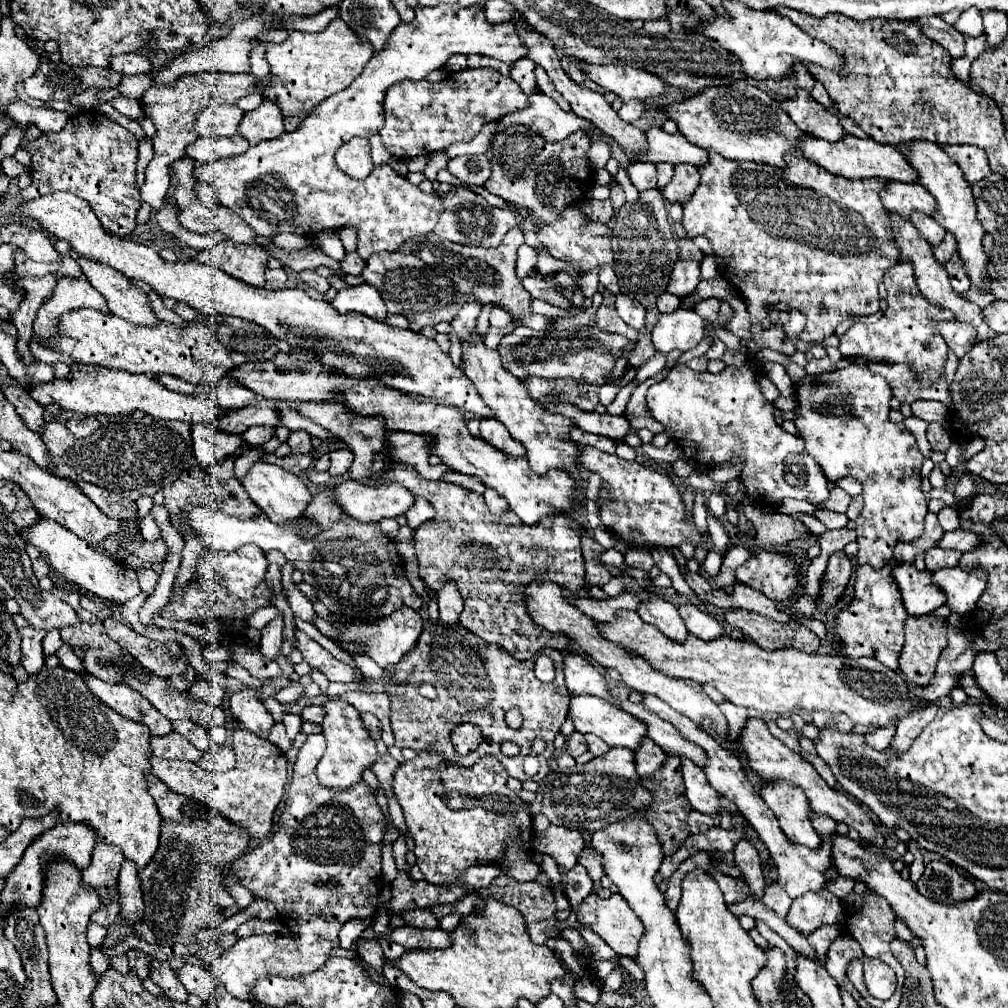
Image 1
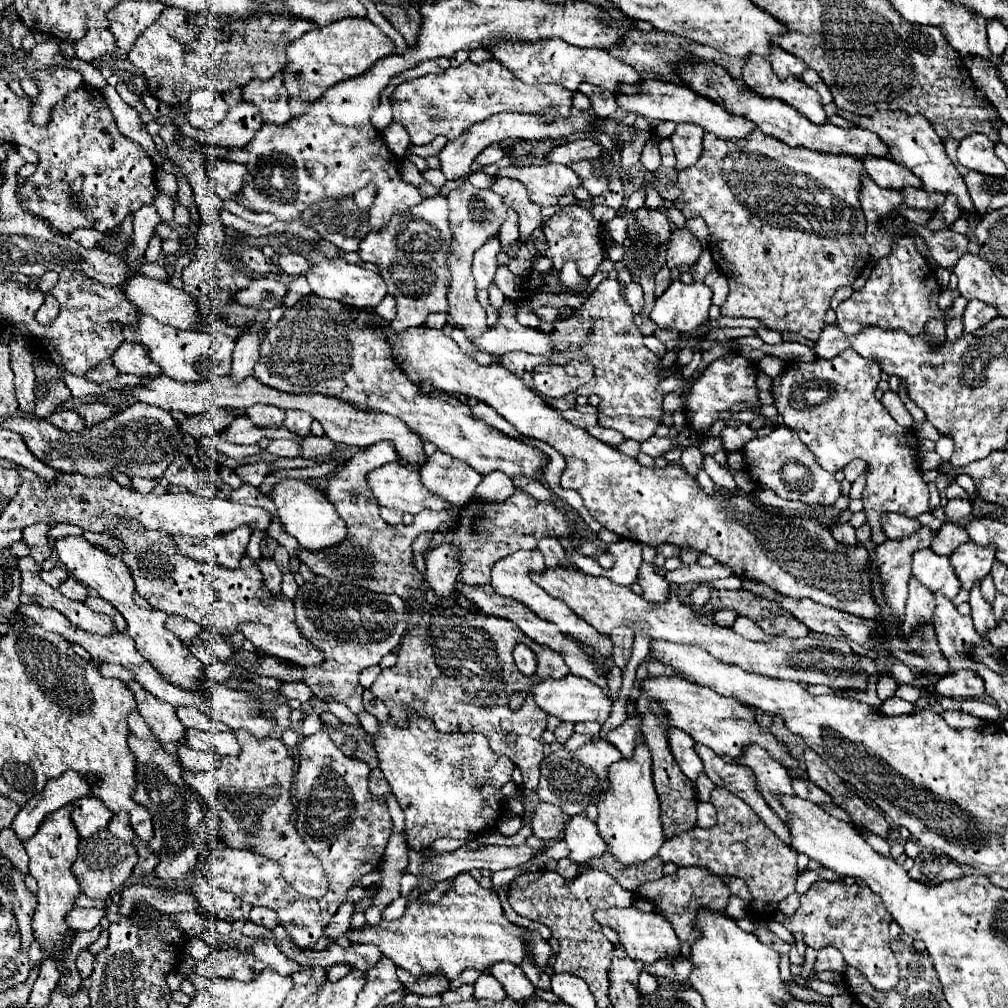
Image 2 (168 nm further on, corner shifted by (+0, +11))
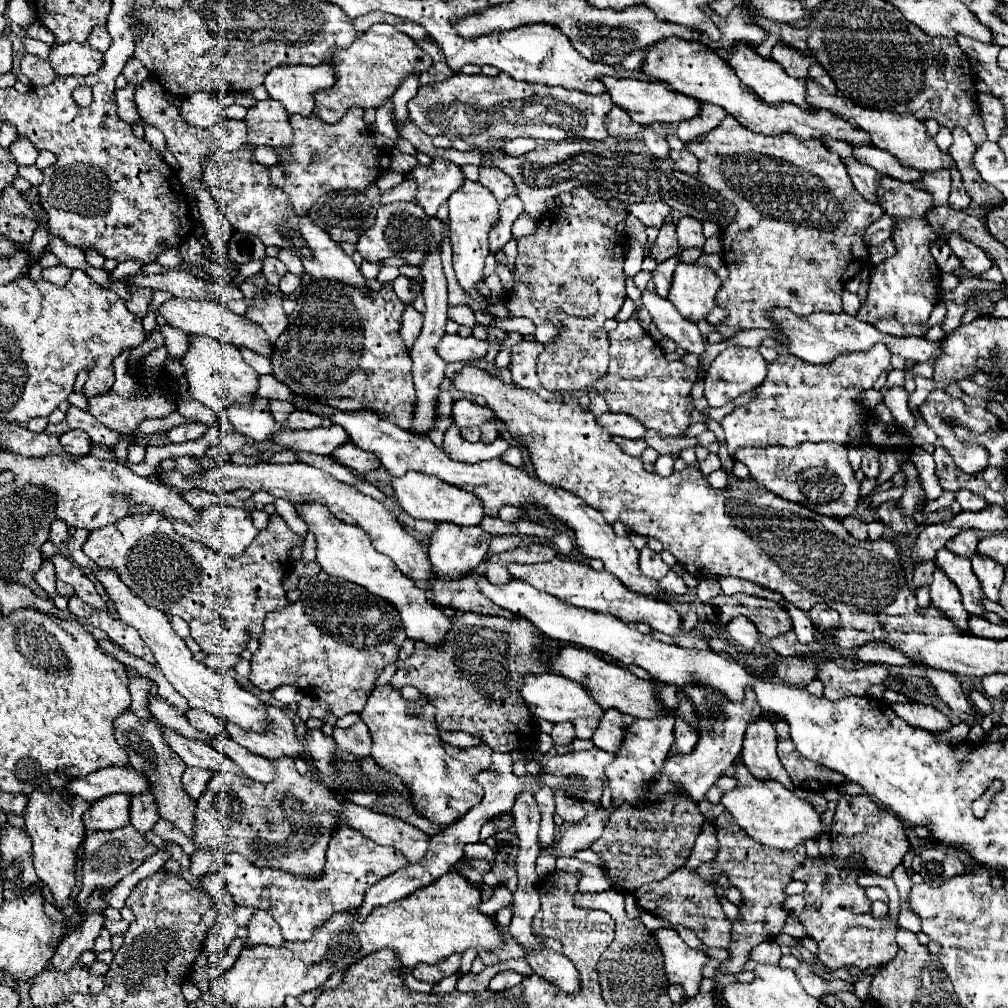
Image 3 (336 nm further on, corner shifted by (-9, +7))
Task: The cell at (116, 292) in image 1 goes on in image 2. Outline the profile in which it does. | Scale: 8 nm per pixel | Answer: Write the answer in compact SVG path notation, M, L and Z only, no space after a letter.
M144 274L128 276L124 280L124 284L122 284L122 292L126 294L128 302L132 302L140 312L154 316L162 324L168 324L168 326L174 326L174 328L180 328L180 330L192 330L198 322L204 320L200 316L198 308L196 308L196 300L192 296L188 296L182 288L174 288L170 284L152 280L148 276L144 276Z

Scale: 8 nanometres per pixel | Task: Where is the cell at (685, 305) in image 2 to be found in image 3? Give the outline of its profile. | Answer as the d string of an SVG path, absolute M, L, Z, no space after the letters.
M679 262L673 272L673 282L667 300L687 320L701 320L715 306L715 294L721 288L721 278L703 266Z

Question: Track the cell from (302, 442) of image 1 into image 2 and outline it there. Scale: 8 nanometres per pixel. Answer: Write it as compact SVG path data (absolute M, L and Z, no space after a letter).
M288 410L286 418L284 418L284 426L296 434L296 436L308 436L310 434L310 424L312 424L312 416L308 416L306 412L300 410Z

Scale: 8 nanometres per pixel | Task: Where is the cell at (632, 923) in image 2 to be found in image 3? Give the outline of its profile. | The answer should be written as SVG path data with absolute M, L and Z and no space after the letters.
M655 930L655 940L663 950L669 982L683 986L685 996L693 998L703 980L707 954L703 950L691 950L675 930Z

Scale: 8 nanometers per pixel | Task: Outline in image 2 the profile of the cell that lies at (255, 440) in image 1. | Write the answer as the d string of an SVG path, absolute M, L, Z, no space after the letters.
M252 406L246 410L246 416L252 420L252 424L266 428L270 424L282 424L284 422L284 412L272 406Z

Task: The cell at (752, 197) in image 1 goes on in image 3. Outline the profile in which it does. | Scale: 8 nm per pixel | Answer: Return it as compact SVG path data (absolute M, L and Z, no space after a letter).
M725 116L715 130L687 142L685 148L699 160L697 178L737 204L733 224L729 224L721 234L729 278L723 280L715 304L725 308L729 316L717 326L717 332L723 338L731 338L737 330L771 330L773 324L765 318L765 312L775 306L787 306L799 316L813 312L841 312L841 292L845 282L857 276L869 260L863 232L883 214L877 204L867 202L853 188L841 158L833 156L819 138L803 140L795 134L753 134L747 132L747 128L743 128L733 116Z

